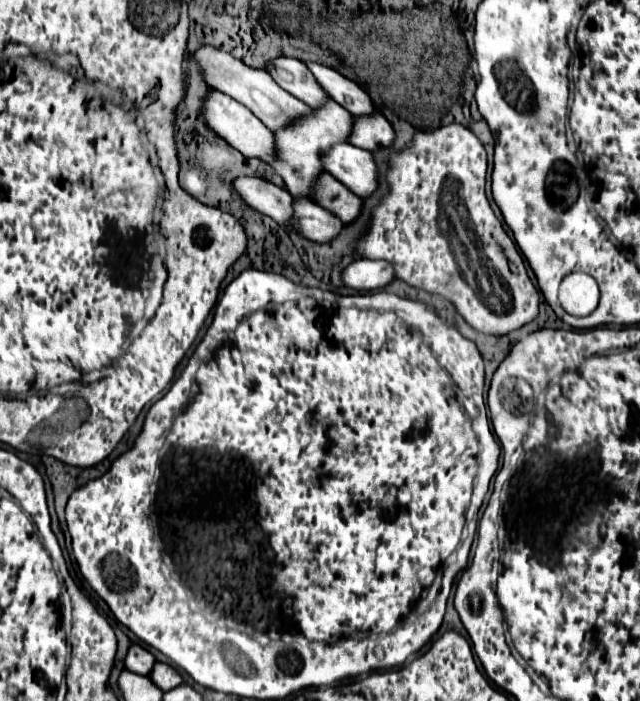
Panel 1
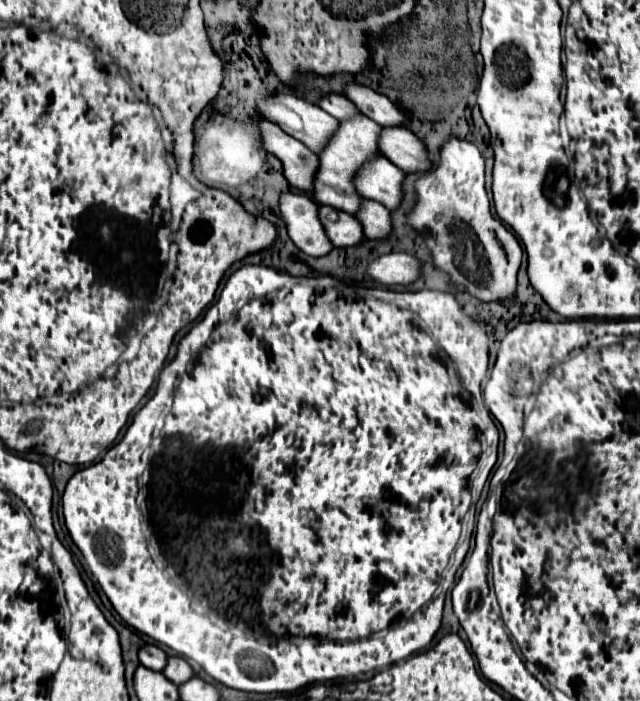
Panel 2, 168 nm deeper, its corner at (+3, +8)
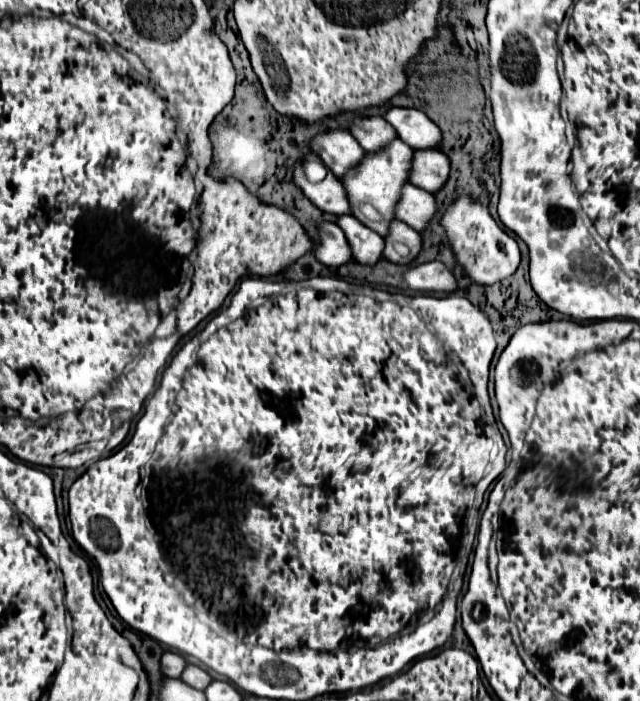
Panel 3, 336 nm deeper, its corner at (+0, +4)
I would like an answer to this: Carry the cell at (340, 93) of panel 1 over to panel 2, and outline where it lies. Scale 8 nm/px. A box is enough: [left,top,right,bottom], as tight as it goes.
[346,83,406,127]

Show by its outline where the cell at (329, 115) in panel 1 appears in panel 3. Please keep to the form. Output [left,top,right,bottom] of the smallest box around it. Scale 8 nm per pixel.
[341,139,411,237]

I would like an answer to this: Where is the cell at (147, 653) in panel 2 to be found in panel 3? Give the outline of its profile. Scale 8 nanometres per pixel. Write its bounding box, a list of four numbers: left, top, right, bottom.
[161,651,185,677]

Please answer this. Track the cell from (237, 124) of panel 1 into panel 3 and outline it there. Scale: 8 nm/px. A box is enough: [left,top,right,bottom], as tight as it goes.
[293,161,347,215]

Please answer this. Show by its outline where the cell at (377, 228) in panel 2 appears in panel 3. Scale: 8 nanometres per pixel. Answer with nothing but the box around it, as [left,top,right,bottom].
[383,219,421,265]

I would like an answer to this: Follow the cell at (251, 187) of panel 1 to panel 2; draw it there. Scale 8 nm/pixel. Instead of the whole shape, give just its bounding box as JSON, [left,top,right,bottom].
[280,193,334,257]

